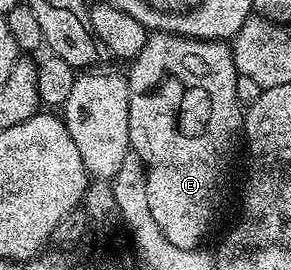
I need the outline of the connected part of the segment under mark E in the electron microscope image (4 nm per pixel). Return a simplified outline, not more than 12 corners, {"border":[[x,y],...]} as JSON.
{"border":[[152,32],[126,68],[151,217],[192,250],[244,112],[231,47]]}

